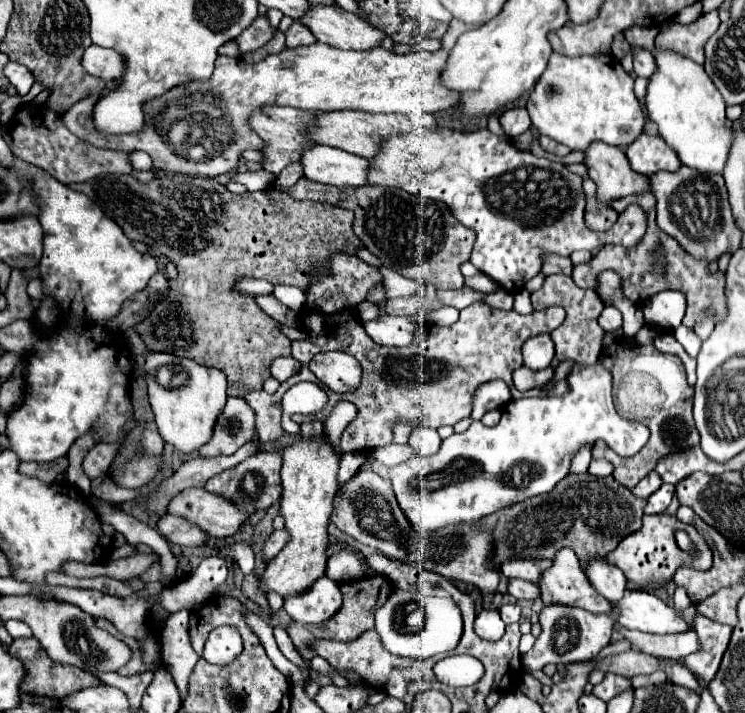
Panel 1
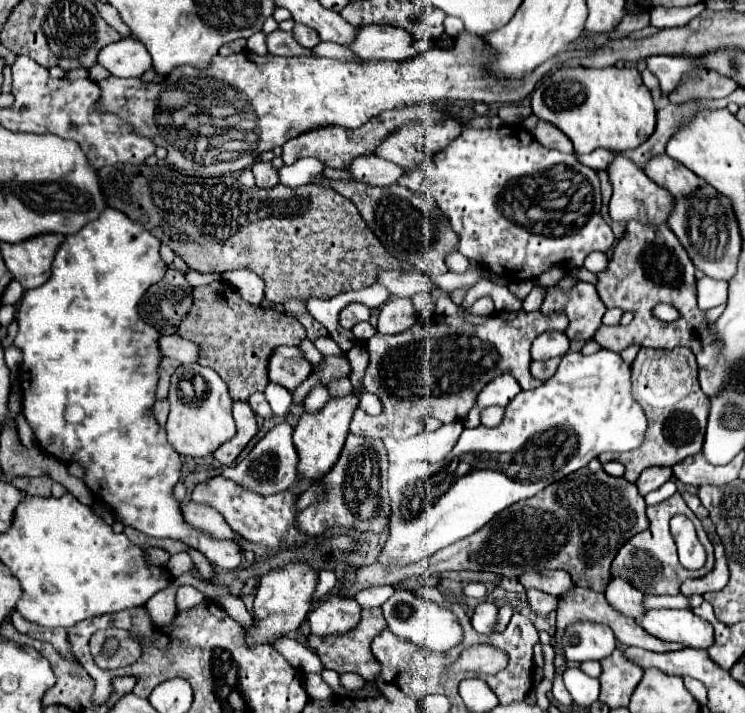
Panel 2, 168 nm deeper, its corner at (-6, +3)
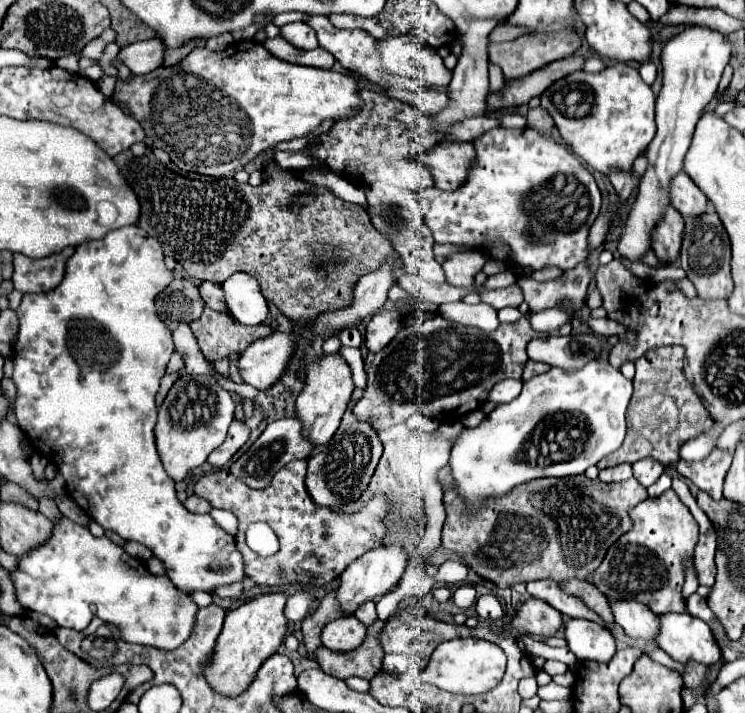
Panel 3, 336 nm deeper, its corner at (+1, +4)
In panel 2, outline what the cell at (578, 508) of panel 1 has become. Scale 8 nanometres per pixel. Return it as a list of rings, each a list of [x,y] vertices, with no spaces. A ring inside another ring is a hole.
[[[581,468],[567,478],[553,482],[547,486],[547,490],[539,492],[535,498],[527,498],[523,502],[517,502],[515,506],[509,506],[503,510],[503,514],[495,516],[483,530],[477,530],[475,534],[453,542],[451,546],[437,550],[435,556],[435,568],[427,574],[441,574],[451,570],[487,570],[495,572],[499,576],[519,576],[527,570],[543,570],[543,568],[561,568],[567,570],[577,586],[593,588],[595,592],[603,592],[611,574],[609,566],[613,558],[617,556],[619,548],[635,534],[647,530],[649,520],[645,514],[645,500],[637,492],[637,486],[627,482],[625,478],[609,476],[607,472],[591,472],[589,468]]]

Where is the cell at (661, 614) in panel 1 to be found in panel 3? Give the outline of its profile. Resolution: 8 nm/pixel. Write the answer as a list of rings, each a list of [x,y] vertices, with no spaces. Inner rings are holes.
[[[688,613],[660,615],[660,637],[656,637],[656,641],[658,647],[680,663],[692,661],[700,665],[714,665],[722,659],[710,627]]]

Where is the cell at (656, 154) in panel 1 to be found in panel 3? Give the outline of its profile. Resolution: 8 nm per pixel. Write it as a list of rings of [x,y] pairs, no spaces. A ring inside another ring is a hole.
[[[682,171],[672,179],[672,205],[682,217],[700,217],[706,211],[706,195]]]

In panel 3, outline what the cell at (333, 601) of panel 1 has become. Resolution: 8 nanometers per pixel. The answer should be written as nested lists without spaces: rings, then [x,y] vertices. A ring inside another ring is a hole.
[[[352,615],[330,621],[322,631],[322,645],[330,651],[348,653],[364,643],[366,627]]]

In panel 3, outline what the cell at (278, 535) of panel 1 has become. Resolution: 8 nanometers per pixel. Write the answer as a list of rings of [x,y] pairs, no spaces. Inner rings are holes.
[[[346,411],[338,431],[330,439],[330,443],[324,445],[322,449],[324,451],[308,459],[306,487],[310,497],[316,501],[316,505],[336,509],[342,503],[350,503],[352,499],[358,499],[362,491],[368,487],[370,477],[374,475],[374,469],[382,455],[382,441],[378,439],[378,433],[368,423],[356,421],[356,417],[350,411]]]

